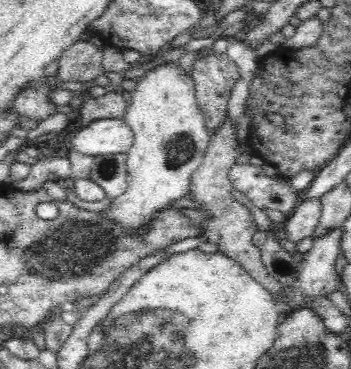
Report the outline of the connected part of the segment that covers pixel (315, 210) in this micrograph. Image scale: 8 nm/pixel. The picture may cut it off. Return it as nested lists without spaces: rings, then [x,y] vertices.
[[[321,200],[302,201],[294,212],[288,216],[284,223],[284,229],[289,242],[283,242],[286,246],[294,249],[293,246],[302,239],[310,237],[318,223],[319,215],[322,213]]]

